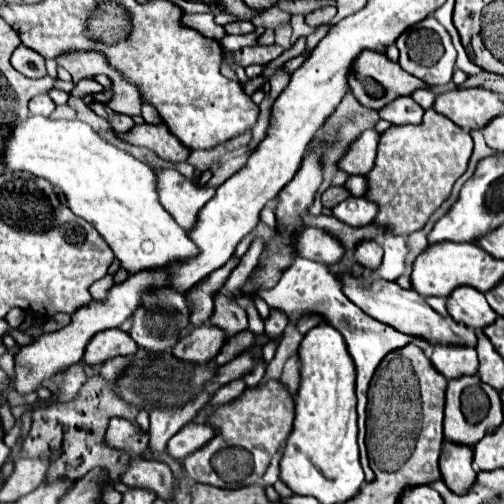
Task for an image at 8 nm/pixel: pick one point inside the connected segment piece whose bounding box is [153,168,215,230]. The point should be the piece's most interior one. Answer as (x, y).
(182, 197)

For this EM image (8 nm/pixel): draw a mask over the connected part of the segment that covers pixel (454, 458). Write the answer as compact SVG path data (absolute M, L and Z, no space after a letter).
M449 440L443 442L439 468L447 488L453 492L465 492L477 476L473 470L473 450L465 444L453 444Z

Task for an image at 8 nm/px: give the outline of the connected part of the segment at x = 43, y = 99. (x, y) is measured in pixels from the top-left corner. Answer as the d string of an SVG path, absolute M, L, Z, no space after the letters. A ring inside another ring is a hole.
M39 94L29 100L29 110L31 110L31 114L51 116L51 112L55 110L55 102L47 94Z

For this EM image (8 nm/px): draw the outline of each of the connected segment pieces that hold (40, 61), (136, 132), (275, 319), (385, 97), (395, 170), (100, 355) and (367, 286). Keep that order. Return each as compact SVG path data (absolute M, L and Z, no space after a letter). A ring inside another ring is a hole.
M23 44L17 46L17 50L11 56L11 64L15 70L19 70L27 78L41 78L45 76L45 58L41 58L39 52L33 52L31 48L25 48Z
M135 124L121 140L151 148L157 156L171 162L183 162L191 154L191 150L183 146L165 124Z
M271 308L271 314L265 318L265 334L269 338L277 338L285 330L285 326L287 326L285 312L281 312L277 308Z
M361 52L361 56L357 56L357 64L353 64L353 72L349 72L349 88L363 106L379 110L397 96L409 96L413 90L425 88L425 82L407 74L397 62L391 62L385 54Z
M425 110L423 122L417 126L391 126L381 134L377 146L377 160L367 178L365 200L377 204L377 216L373 220L375 226L381 226L387 234L393 236L409 236L417 230L423 230L429 216L449 198L453 184L465 174L469 158L473 152L473 138L469 132L453 124L449 118L437 114L435 110Z
M109 328L93 336L93 340L87 344L83 364L97 366L113 356L119 356L119 354L129 356L129 354L135 354L137 350L139 350L137 344L133 344L133 338L127 332L119 328Z
M345 274L343 276L343 294L371 318L375 318L383 324L389 324L389 326L397 328L399 332L405 332L411 336L421 336L421 338L429 340L431 344L449 342L449 344L475 346L475 342L477 342L475 330L467 328L465 324L455 324L451 320L451 316L447 316L447 318L439 316L415 290L405 290L397 282L389 282L389 280L381 280L381 278L373 278L373 276L353 278L351 274L349 276Z

